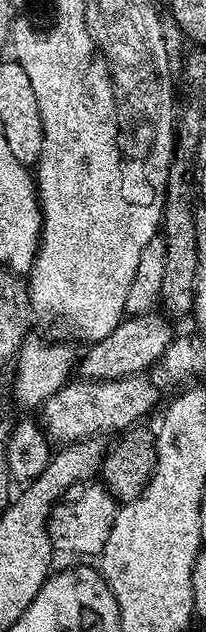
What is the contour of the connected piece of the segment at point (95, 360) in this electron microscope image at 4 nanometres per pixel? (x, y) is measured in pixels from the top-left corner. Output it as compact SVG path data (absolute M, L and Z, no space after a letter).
M157 309L147 311L145 314L132 315L124 318L122 323L109 333L109 337L94 340L90 344L91 352L82 356L77 371L84 380L102 381L117 379L121 375L136 375L146 372L147 367L153 363L158 364L168 346L175 338L175 332L170 325L168 316Z

